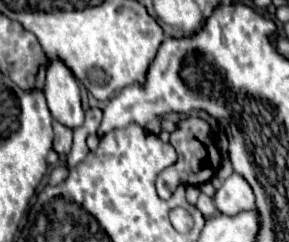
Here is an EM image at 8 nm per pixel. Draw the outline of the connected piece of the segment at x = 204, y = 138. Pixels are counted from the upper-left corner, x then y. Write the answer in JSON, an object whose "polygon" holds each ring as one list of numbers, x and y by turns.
{"polygon":[[188,118,184,122,180,122,178,130,170,134,170,144,178,152,178,162,174,166,166,168,164,172,160,172,160,176,156,180,156,190,158,190,160,198,168,200,178,184,198,186,198,184,210,180,216,174,216,170,220,166,220,152,214,144,214,140,210,140,208,134,210,134,210,126,200,118]]}

